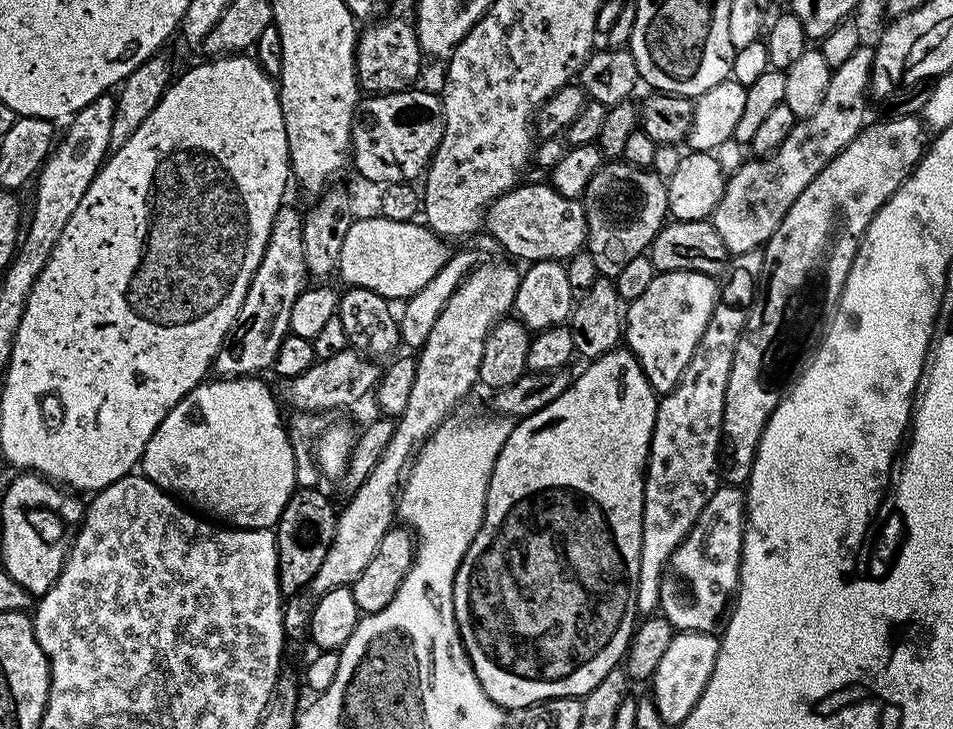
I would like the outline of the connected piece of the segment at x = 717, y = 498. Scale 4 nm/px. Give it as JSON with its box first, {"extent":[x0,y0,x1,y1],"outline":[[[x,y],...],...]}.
{"extent":[659,486,745,634],"outline":[[[736,486],[717,488],[714,498],[710,498],[710,502],[706,502],[702,514],[698,514],[698,522],[694,522],[690,534],[674,550],[674,554],[668,559],[668,565],[660,575],[659,611],[672,623],[677,632],[711,632],[716,634],[721,631],[722,617],[725,615],[730,601],[740,591],[740,555],[744,552],[745,527],[745,493]]]}

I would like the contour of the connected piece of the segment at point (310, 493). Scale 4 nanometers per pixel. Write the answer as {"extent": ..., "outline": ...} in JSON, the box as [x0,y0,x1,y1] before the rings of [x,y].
{"extent":[274,486,338,598],"outline":[[[316,486],[297,487],[274,525],[278,554],[276,569],[280,594],[284,598],[301,595],[311,585],[314,574],[318,574],[326,558],[326,550],[330,550],[330,542],[334,542],[338,512],[318,489]]]}

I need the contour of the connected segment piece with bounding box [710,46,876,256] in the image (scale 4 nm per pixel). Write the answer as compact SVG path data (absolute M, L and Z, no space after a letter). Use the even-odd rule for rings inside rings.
M861 46L842 62L842 66L832 69L830 86L826 86L826 98L822 98L822 106L814 110L814 114L797 119L796 125L790 130L790 134L778 145L771 156L763 158L751 158L736 173L727 177L724 185L724 193L718 202L718 206L710 217L714 230L722 242L726 242L726 250L732 255L746 254L763 249L765 242L778 230L782 218L786 218L786 210L794 206L798 194L814 182L814 178L833 160L859 132L866 126L864 115L868 112L868 100L870 101L870 85L872 83L872 63L876 57L871 47Z

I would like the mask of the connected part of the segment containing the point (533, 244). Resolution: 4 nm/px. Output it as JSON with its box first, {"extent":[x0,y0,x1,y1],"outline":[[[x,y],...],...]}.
{"extent":[486,183,588,261],"outline":[[[521,183],[488,207],[486,213],[487,233],[501,243],[503,251],[517,261],[538,260],[567,261],[586,244],[588,223],[584,217],[584,206],[580,200],[571,200],[552,187],[551,183]]]}

